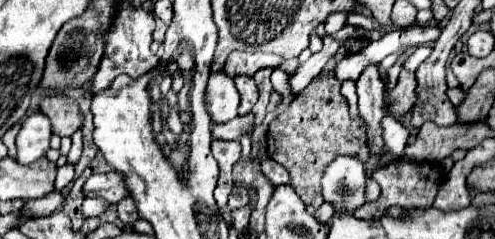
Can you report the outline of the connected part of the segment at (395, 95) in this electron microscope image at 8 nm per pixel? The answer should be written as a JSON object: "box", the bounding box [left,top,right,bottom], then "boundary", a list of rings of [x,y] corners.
{"box":[388,71,416,115],"boundary":[[[402,71],[398,77],[396,87],[388,93],[388,103],[390,103],[390,111],[392,115],[406,115],[412,105],[414,105],[414,97],[416,97],[416,79],[414,73]]]}

